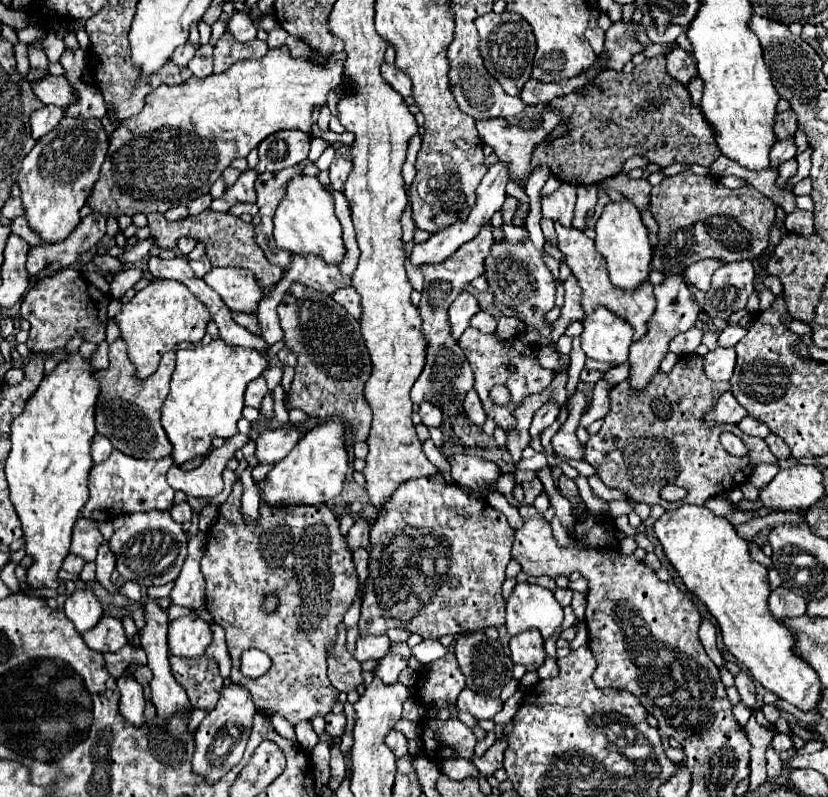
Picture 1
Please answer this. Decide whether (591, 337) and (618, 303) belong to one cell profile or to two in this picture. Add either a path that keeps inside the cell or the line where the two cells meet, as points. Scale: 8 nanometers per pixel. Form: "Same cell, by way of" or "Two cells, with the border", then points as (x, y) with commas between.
Two cells, with the border (586, 314), (593, 312), (595, 307), (604, 305), (609, 311), (622, 317), (633, 326), (633, 341)

